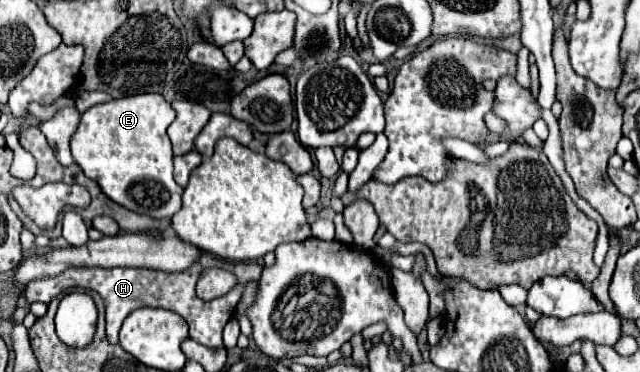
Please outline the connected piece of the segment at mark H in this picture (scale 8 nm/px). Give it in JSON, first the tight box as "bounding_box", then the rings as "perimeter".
{"bounding_box":[23,254,263,348],"perimeter":[[[205,254],[193,268],[189,268],[185,272],[161,272],[161,270],[151,270],[151,268],[77,268],[77,270],[63,272],[57,278],[29,282],[25,286],[23,296],[29,304],[31,302],[49,304],[53,298],[57,298],[59,294],[63,294],[69,288],[85,288],[85,290],[99,292],[99,296],[103,298],[103,304],[105,304],[109,344],[119,342],[117,334],[129,312],[133,312],[141,306],[167,308],[167,310],[181,314],[183,320],[189,324],[189,338],[193,338],[195,342],[199,342],[203,346],[219,348],[219,346],[223,346],[221,332],[223,332],[225,324],[235,316],[235,308],[241,298],[241,286],[233,288],[229,294],[225,294],[221,298],[215,298],[209,302],[199,300],[195,294],[195,284],[199,280],[201,272],[207,268],[223,268],[229,272],[261,272],[263,270],[263,266],[257,262],[227,262],[227,260],[211,258],[211,254]]]}

